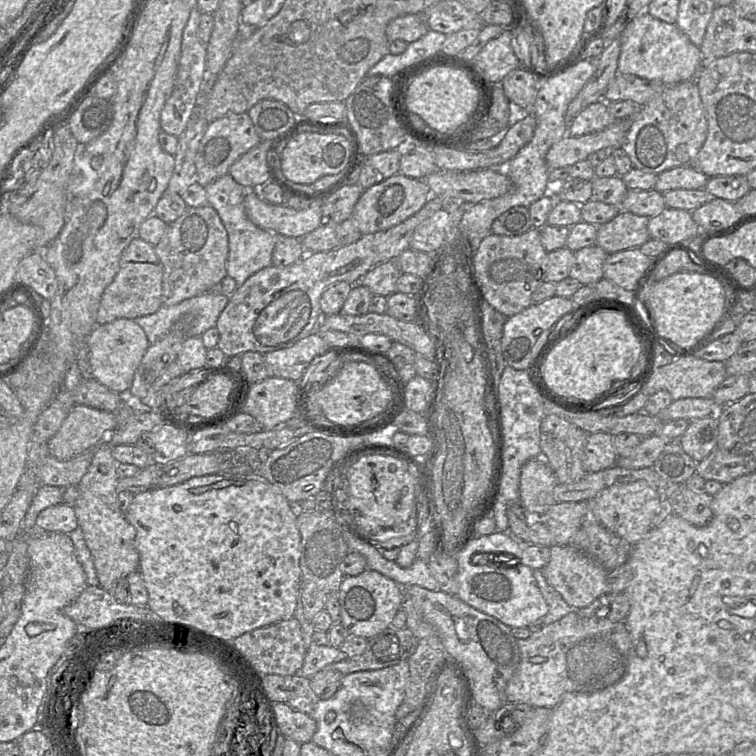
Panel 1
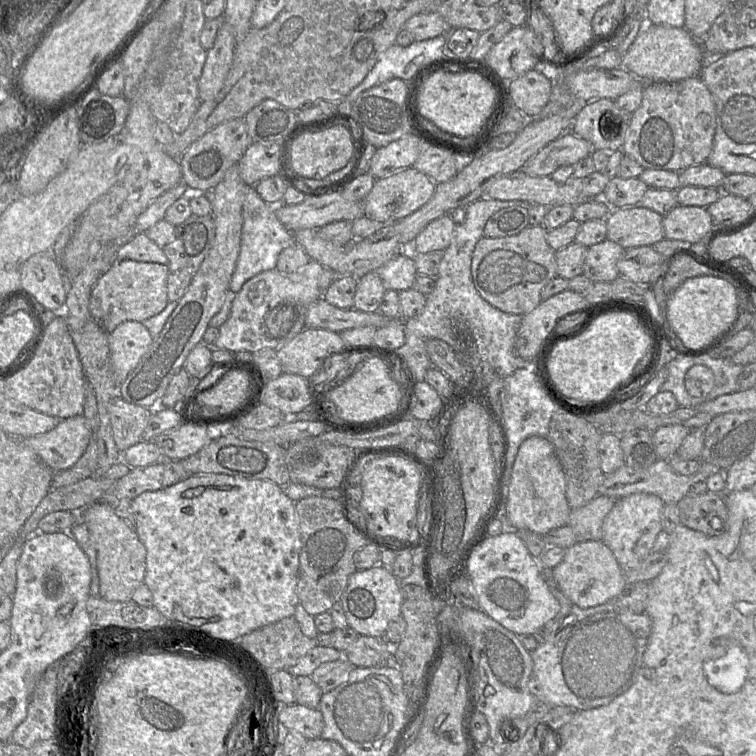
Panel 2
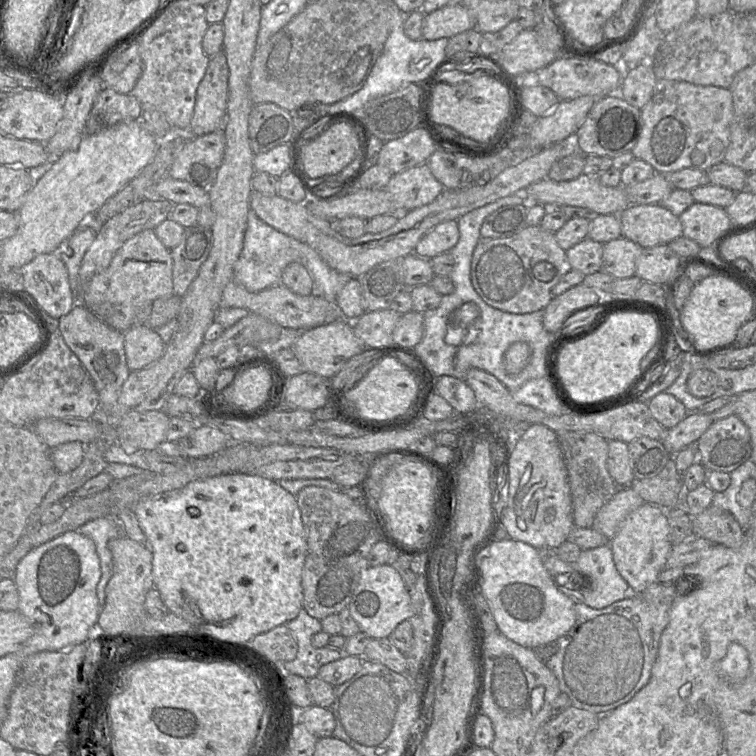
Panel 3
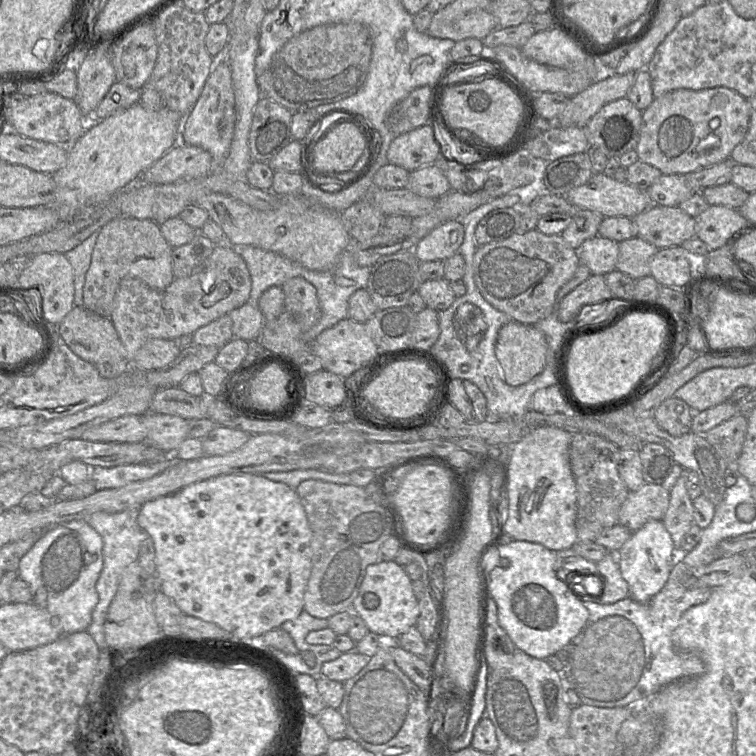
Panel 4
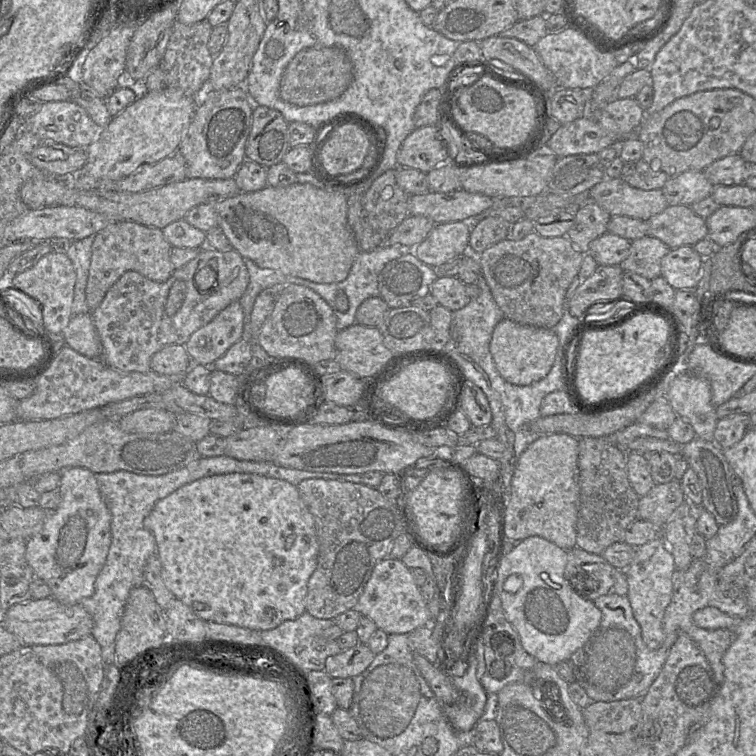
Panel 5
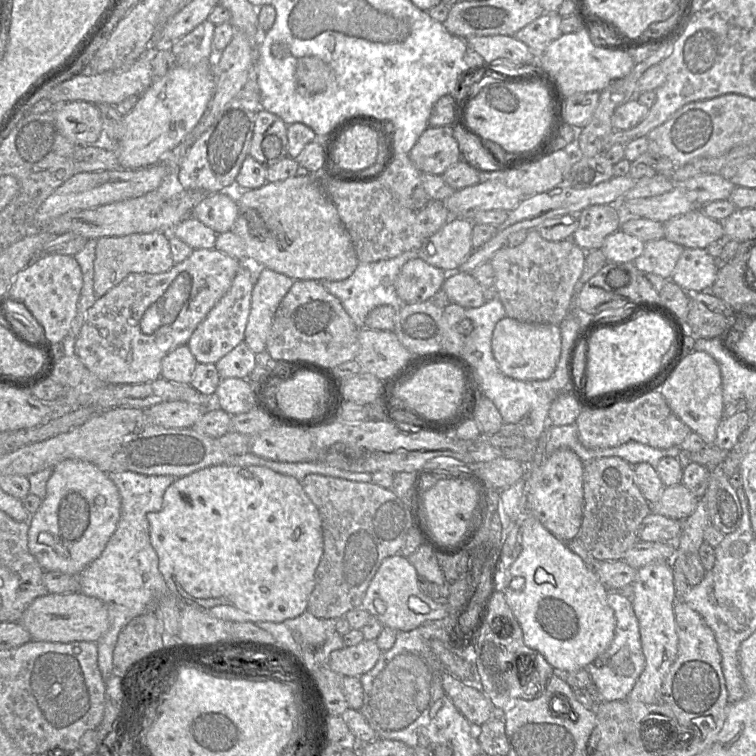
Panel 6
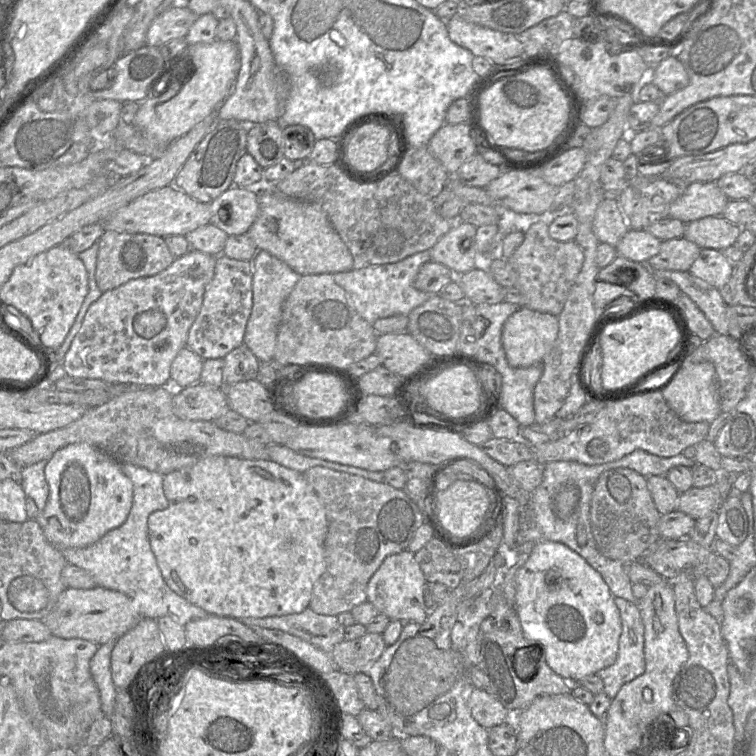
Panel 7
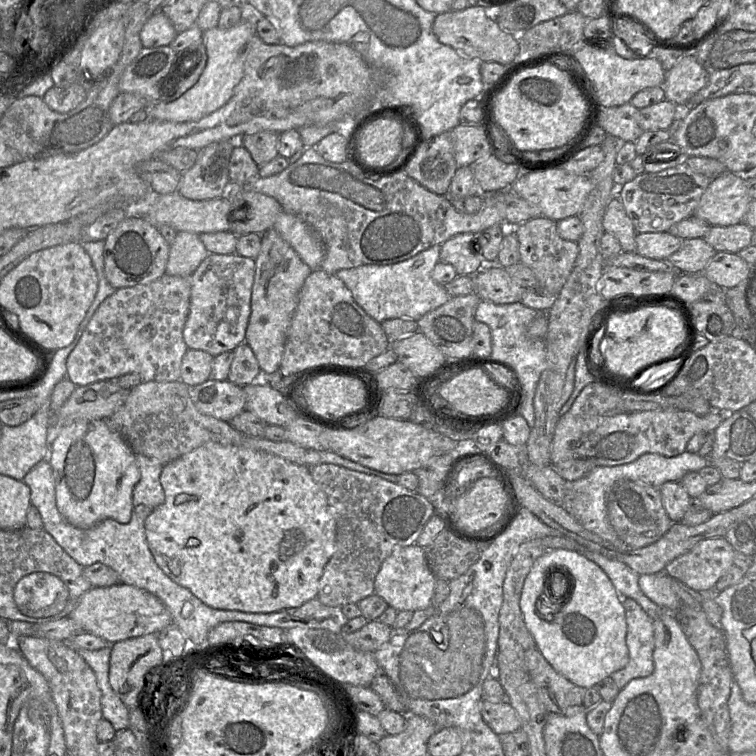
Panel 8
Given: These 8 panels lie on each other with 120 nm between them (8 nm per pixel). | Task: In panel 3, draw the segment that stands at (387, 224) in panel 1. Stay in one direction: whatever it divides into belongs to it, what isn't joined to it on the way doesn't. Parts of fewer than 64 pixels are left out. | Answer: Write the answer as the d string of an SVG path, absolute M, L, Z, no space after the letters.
M426 163L394 174L383 189L397 203L397 213L428 205L445 190Z

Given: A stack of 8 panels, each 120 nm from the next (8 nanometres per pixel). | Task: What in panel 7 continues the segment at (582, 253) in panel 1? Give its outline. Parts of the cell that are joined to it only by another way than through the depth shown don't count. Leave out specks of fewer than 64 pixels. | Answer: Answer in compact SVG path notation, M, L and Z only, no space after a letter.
M684 237L662 241L657 255L646 263L651 271L689 271L701 252L695 243Z

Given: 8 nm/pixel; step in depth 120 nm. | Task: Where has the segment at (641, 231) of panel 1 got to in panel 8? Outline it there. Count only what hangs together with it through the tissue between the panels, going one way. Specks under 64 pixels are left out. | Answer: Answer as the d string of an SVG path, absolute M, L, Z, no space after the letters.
M745 223L711 226L703 239L716 251L738 254L751 245L753 229Z

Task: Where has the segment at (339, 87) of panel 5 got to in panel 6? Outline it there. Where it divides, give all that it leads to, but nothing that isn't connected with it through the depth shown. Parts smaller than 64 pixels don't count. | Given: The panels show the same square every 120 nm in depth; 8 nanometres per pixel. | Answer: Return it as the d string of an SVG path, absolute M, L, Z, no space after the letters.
M305 56L298 60L296 81L298 91L303 95L314 95L325 92L335 80L333 69L315 56Z

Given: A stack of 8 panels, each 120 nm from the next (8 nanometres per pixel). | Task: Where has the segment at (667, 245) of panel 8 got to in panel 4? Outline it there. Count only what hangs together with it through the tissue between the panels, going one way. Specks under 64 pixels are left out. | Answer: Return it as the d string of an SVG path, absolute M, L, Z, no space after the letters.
M597 235L585 240L577 253L580 264L587 266L592 275L605 275L616 269L619 243Z

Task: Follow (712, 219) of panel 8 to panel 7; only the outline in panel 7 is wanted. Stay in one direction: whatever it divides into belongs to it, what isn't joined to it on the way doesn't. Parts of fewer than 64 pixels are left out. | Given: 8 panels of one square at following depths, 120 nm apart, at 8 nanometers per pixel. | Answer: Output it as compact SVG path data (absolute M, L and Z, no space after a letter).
M694 182L670 205L668 217L690 223L709 216L722 216L728 202L716 182Z

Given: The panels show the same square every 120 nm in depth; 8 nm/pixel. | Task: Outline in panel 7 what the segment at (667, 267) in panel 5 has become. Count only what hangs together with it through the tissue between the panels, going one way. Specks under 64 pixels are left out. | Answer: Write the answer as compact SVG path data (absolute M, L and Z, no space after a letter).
M701 249L689 272L716 289L722 288L731 278L733 265L718 250Z

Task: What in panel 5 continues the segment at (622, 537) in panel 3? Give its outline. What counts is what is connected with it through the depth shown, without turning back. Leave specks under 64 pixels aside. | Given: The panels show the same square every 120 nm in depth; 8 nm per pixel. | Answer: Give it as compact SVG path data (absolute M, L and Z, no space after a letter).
M656 538L636 548L634 560L624 571L628 582L627 597L641 627L644 643L651 649L658 649L665 638L662 627L664 613L672 599L676 571L674 557L663 538Z

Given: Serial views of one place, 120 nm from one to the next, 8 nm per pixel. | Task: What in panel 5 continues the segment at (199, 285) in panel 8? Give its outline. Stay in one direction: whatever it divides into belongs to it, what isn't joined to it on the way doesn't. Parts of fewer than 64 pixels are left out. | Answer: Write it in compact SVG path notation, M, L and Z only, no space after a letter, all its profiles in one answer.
M239 300L199 328L184 345L193 364L211 367L243 337L245 316Z

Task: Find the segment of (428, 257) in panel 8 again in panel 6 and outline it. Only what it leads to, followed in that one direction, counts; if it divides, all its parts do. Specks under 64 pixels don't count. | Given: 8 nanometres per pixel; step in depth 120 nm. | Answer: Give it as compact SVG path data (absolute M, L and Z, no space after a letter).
M407 251L401 255L371 263L358 263L354 273L345 280L341 281L328 281L328 280L315 280L319 281L322 286L332 295L339 299L343 308L353 320L358 328L365 327L365 319L368 313L374 308L381 305L389 305L399 308L402 305L396 289L395 281L403 265L418 257L418 251Z

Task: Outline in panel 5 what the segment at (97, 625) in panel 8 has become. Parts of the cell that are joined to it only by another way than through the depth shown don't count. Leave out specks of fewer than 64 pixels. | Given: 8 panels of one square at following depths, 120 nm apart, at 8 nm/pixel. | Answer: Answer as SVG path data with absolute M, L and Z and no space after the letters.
M53 597L30 599L11 606L2 622L22 645L65 644L91 635L93 621L81 604L65 605Z

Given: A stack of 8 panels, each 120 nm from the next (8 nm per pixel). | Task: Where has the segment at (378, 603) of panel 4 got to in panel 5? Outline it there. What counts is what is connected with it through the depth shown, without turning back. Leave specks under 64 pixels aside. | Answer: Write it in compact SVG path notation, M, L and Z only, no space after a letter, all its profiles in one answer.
M385 558L377 563L360 595L355 609L367 616L379 629L390 634L406 634L431 621L427 601L422 597L411 573L401 559Z

